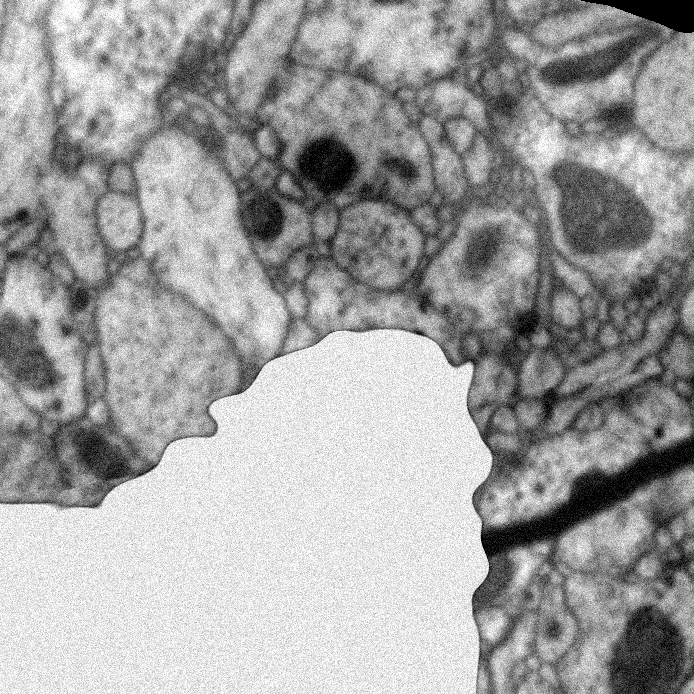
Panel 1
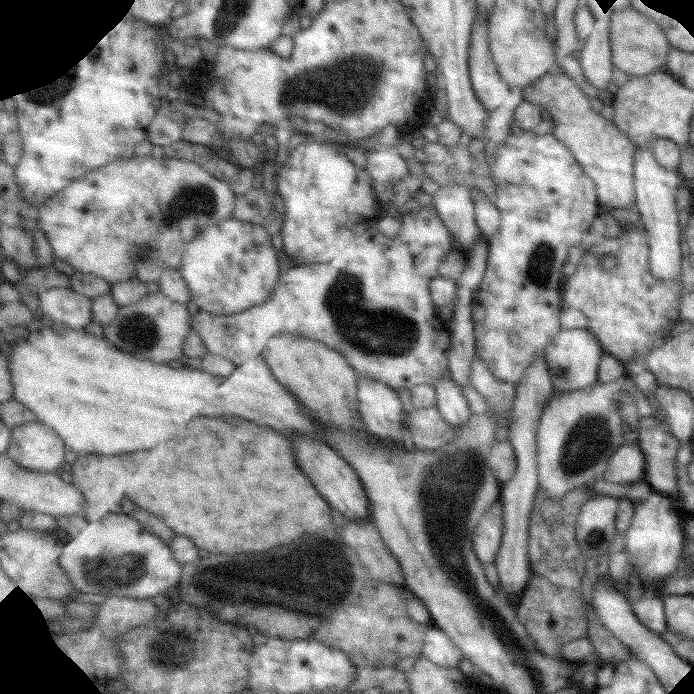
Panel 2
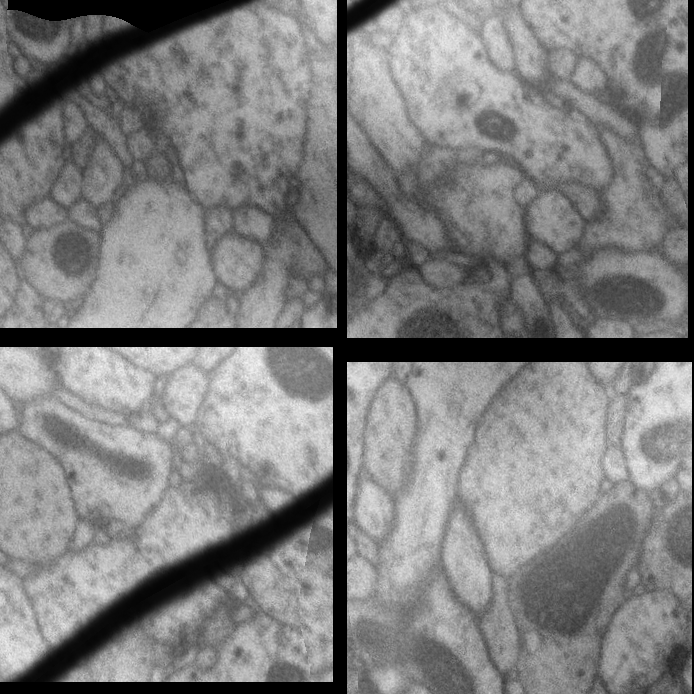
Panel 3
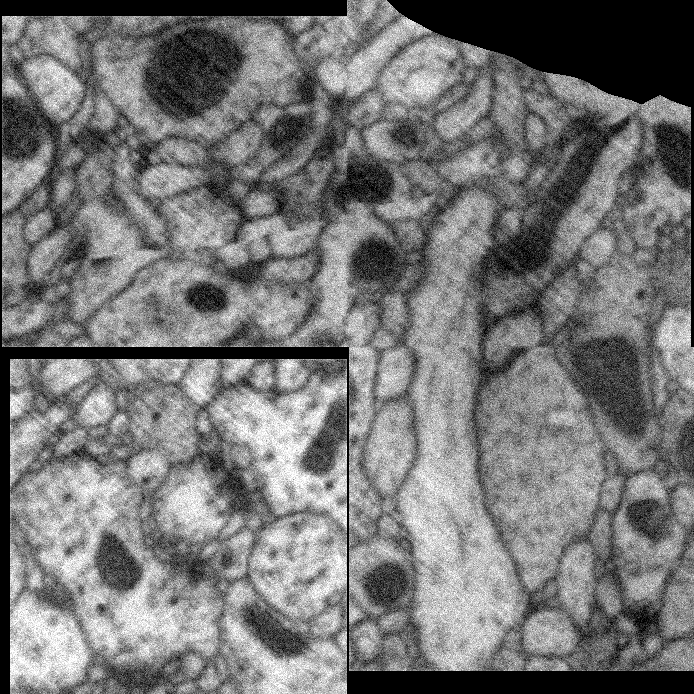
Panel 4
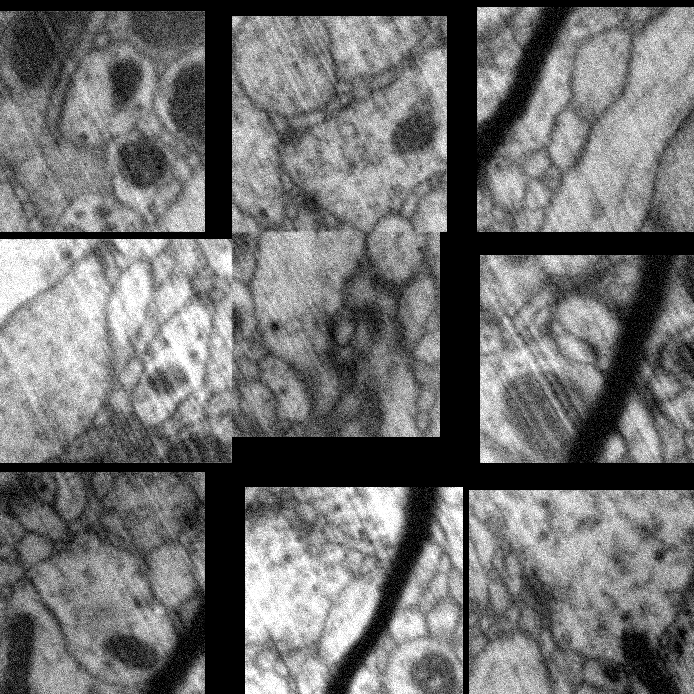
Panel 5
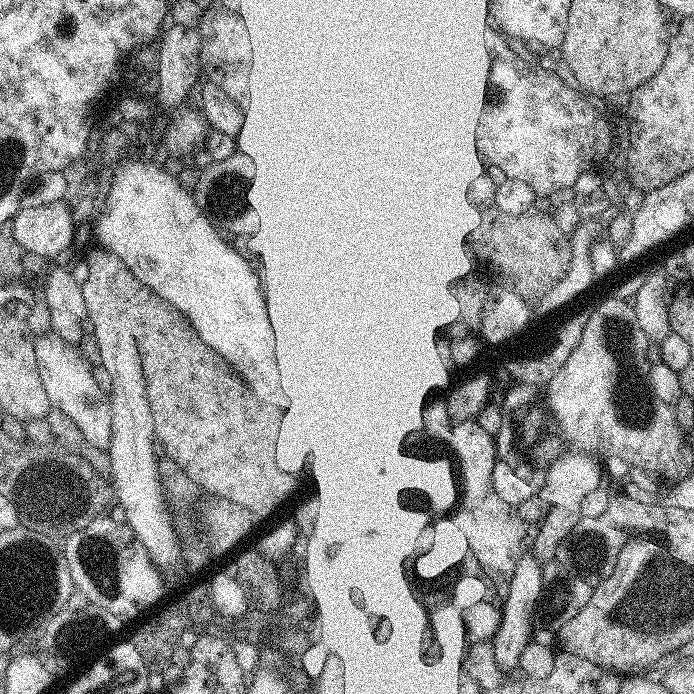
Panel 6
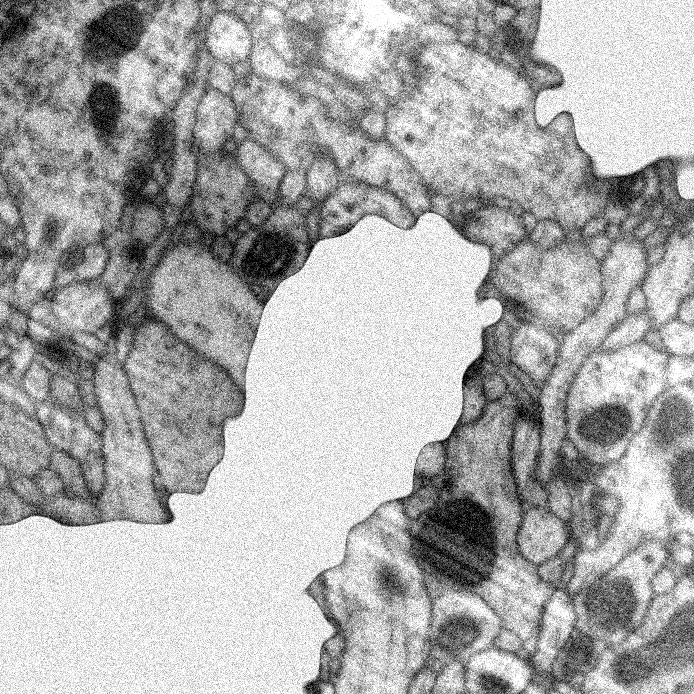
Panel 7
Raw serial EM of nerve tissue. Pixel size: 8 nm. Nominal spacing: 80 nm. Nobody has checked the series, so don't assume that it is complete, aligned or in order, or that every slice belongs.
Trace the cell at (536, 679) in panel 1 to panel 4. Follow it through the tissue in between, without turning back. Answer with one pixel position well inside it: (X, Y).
(332, 74)

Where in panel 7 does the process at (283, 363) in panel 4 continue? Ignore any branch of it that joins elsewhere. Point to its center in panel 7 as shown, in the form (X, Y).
(467, 403)

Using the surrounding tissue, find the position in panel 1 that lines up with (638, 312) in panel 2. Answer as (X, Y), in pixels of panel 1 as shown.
(599, 523)

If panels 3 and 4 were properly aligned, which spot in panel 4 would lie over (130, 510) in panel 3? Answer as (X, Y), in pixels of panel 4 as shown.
(67, 617)

